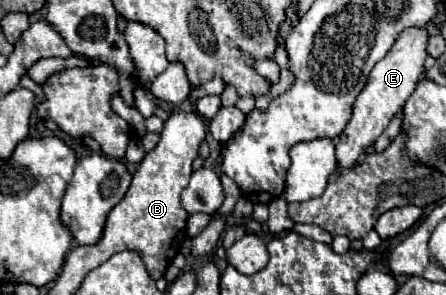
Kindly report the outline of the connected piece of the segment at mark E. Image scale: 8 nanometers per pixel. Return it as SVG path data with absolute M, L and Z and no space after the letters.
M406 28L396 44L390 48L390 52L372 68L372 72L366 78L366 86L358 94L354 106L352 106L352 118L342 130L338 138L334 138L336 146L336 162L338 172L340 170L352 170L360 158L360 154L370 148L378 136L386 130L390 120L402 110L406 98L414 92L416 82L422 78L424 72L424 60L426 60L426 42L428 32L426 28Z

